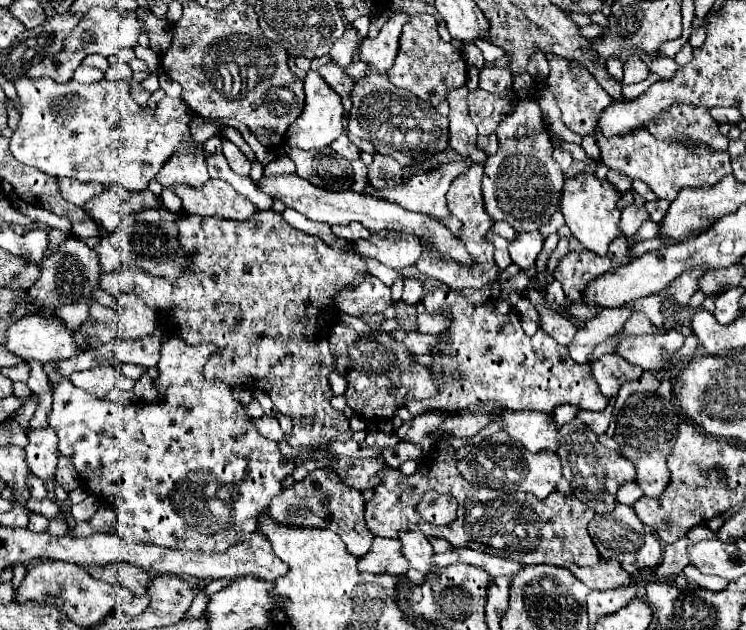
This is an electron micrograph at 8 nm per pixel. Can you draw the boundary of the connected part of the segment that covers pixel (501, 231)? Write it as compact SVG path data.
M494 222L492 232L502 236L502 238L506 238L506 240L514 240L516 238L516 230L510 224L506 224L506 222Z

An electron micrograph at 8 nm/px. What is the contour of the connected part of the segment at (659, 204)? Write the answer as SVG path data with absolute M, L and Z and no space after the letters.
M652 200L652 202L644 204L644 208L648 210L652 222L656 222L656 224L662 222L662 216L668 212L668 206L670 206L670 200Z

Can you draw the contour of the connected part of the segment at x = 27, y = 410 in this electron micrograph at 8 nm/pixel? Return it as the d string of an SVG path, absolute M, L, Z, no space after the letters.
M34 396L24 408L20 408L16 414L12 414L10 418L15 422L18 422L20 426L28 426L26 422L30 422L30 418L32 418L32 414L34 414L34 410L36 410L36 404L38 404L38 396Z

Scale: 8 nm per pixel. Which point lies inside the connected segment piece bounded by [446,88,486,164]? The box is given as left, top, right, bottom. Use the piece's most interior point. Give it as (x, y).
(463, 137)

